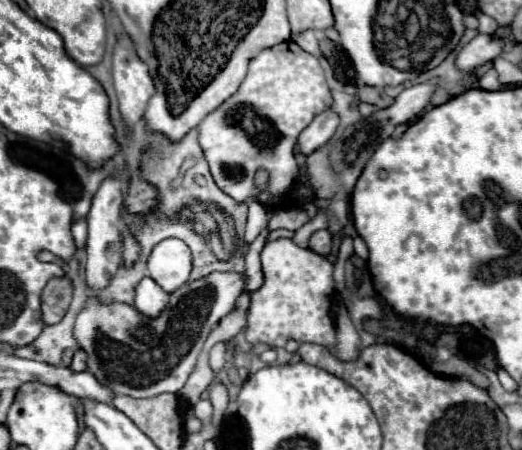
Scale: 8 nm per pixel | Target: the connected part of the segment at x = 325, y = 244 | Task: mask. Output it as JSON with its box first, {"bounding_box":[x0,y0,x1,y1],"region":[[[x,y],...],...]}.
{"bounding_box":[309,230,333,256],"region":[[[317,230],[311,240],[309,240],[309,248],[321,256],[329,256],[331,248],[333,248],[333,238],[327,230]]]}

